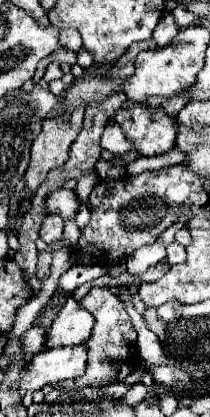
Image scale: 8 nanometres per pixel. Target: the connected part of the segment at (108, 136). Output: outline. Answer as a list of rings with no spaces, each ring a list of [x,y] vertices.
[[[109,122],[101,136],[101,148],[111,152],[113,156],[123,156],[133,150],[133,144],[123,136],[123,130],[119,128],[119,124]]]

